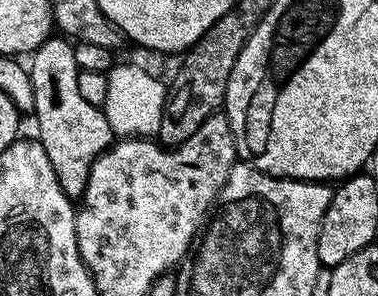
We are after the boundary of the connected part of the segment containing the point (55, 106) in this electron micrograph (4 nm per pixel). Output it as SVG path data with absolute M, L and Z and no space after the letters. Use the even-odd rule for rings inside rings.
M57 35L48 41L44 41L39 49L31 54L31 72L33 74L33 90L35 91L35 107L33 113L41 120L41 134L39 140L43 151L49 153L51 167L57 171L59 187L70 199L77 199L85 194L89 168L95 163L98 153L104 153L106 148L115 141L113 128L105 121L104 112L99 111L98 106L89 105L83 99L79 99L79 79L77 78L77 64L73 58L74 42L64 36Z

